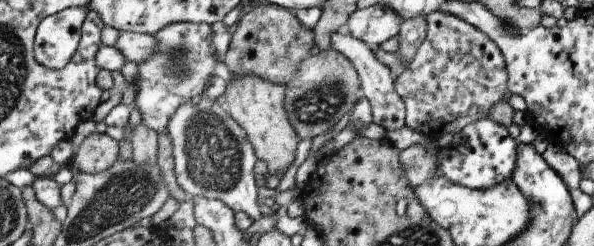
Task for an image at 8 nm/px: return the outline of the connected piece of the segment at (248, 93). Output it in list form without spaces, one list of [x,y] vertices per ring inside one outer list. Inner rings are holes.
[[[258,75],[232,76],[226,86],[225,106],[234,120],[247,130],[259,159],[269,164],[271,174],[288,170],[296,158],[296,148],[301,140],[287,115],[286,92],[287,85]]]

